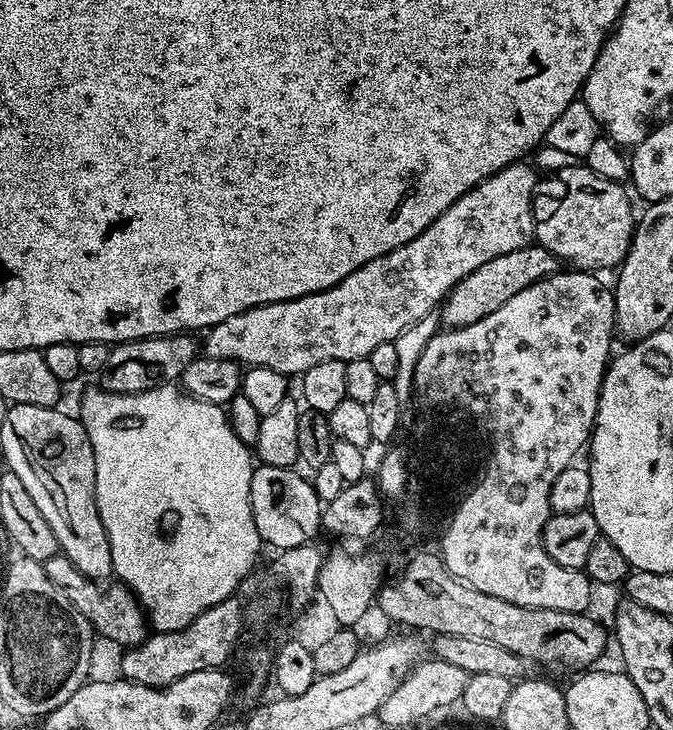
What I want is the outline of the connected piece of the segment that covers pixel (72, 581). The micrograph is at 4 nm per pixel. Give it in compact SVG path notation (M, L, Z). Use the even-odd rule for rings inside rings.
M62 554L51 556L50 559L43 561L45 577L70 598L74 610L82 614L92 624L97 637L105 636L108 640L113 640L116 644L131 646L141 644L150 635L150 621L140 605L140 599L132 592L132 589L126 584L119 582L104 583L98 580L92 580L88 576L81 574Z

